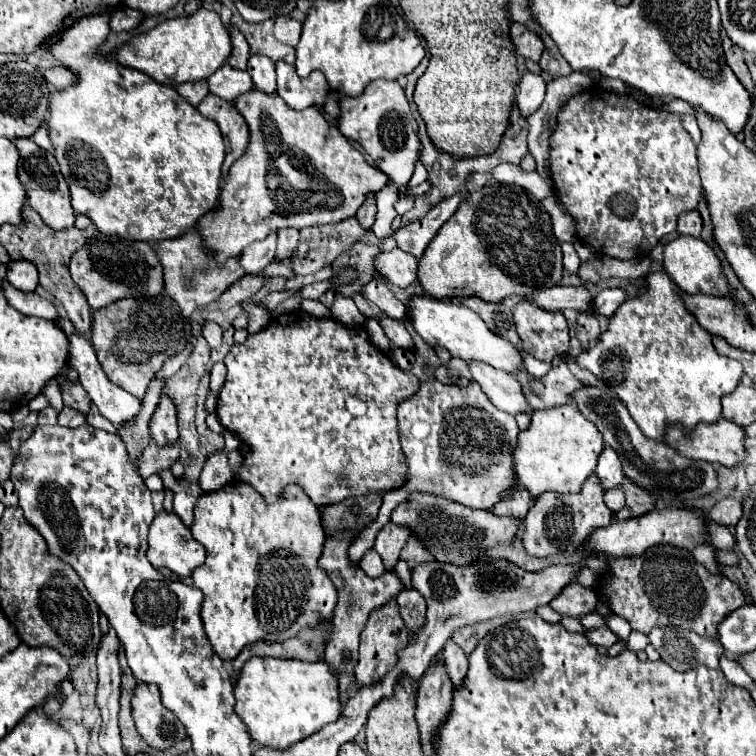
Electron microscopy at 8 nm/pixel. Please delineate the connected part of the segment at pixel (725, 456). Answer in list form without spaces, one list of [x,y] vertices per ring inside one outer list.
[[[724,417],[718,419],[716,423],[700,423],[700,425],[696,425],[696,429],[692,429],[692,433],[684,433],[682,425],[668,425],[668,429],[664,433],[666,443],[670,447],[674,447],[680,455],[684,455],[688,459],[700,459],[700,461],[726,465],[726,467],[732,467],[744,459],[744,455],[746,455],[744,437],[746,437],[744,429]]]

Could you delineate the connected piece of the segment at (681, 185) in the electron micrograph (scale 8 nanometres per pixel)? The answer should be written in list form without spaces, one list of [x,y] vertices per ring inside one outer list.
[[[600,87],[582,91],[574,95],[558,113],[558,125],[550,137],[550,171],[552,171],[552,183],[554,191],[560,199],[560,203],[566,207],[566,211],[574,217],[576,223],[576,235],[580,241],[590,245],[598,255],[608,255],[614,259],[632,259],[632,257],[644,257],[648,255],[658,241],[672,233],[678,225],[678,215],[682,211],[690,211],[698,207],[698,201],[702,197],[702,187],[700,187],[700,177],[698,177],[698,157],[696,157],[696,145],[692,137],[682,129],[680,125],[680,115],[678,113],[664,113],[664,111],[654,111],[642,103],[638,103],[632,95],[616,95],[610,91],[604,91]]]

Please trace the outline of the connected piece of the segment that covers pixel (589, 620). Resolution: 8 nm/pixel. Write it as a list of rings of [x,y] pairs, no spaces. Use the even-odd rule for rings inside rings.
[[[590,613],[590,615],[584,615],[584,617],[580,617],[580,621],[582,621],[582,625],[586,625],[586,629],[600,629],[600,627],[604,627],[606,625],[606,621],[604,621],[604,617],[600,615],[600,613]]]

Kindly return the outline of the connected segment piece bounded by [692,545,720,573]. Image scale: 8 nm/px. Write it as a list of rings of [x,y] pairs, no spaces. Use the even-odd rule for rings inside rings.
[[[698,545],[694,551],[694,559],[696,561],[700,561],[700,563],[704,563],[710,571],[714,571],[714,573],[720,573],[718,571],[718,559],[716,559],[716,555],[714,555],[714,549],[712,549],[712,545]]]

